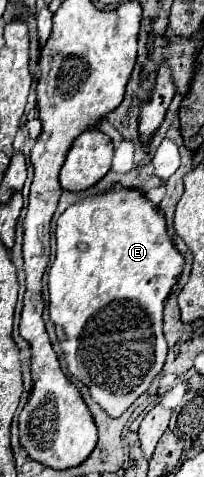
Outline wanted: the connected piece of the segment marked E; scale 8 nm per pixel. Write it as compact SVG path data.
M126 188L110 190L66 208L56 222L56 240L56 260L48 280L50 320L56 326L68 372L88 386L90 396L108 416L120 416L148 390L166 362L162 312L186 260L166 232L164 214L142 192Z

